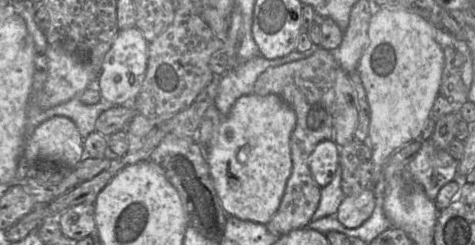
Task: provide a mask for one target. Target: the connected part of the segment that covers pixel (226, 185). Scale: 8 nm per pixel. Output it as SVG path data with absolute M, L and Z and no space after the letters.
M276 94L241 96L223 117L214 144L208 151L210 174L227 216L267 224L277 211L292 170L290 140L296 125L293 108Z

